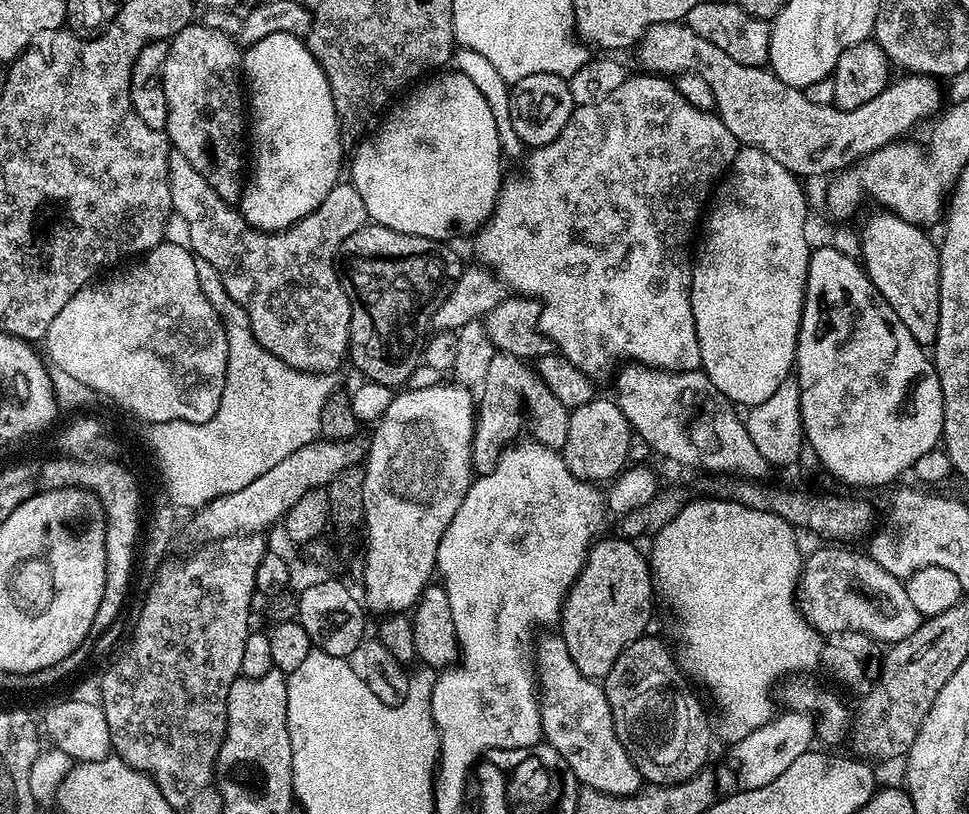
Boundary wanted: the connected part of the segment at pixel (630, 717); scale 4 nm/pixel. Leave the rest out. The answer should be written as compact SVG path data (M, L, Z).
M645 634L624 648L615 659L610 673L603 678L602 687L614 718L615 733L639 770L641 779L649 785L680 784L696 776L707 765L705 762L710 754L714 730L713 727L711 730L699 700L691 694L685 681L687 679L675 657L672 658L665 644L652 634Z

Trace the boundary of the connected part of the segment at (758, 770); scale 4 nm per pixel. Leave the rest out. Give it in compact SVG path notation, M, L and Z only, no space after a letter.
M784 710L773 715L766 726L760 726L741 740L731 745L732 756L724 760L726 771L717 773L717 785L725 793L735 791L758 790L758 786L766 786L782 774L782 770L788 769L794 763L794 758L806 754L812 747L812 740L817 739L816 721L809 713Z

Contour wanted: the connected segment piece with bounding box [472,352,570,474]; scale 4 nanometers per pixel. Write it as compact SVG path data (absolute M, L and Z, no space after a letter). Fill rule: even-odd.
M497 352L494 358L490 358L486 382L478 392L476 432L472 436L473 473L492 472L501 452L521 435L519 432L524 424L524 404L528 407L528 424L532 427L531 439L547 448L563 449L566 430L569 429L569 408L562 406L560 399L543 384L525 361Z

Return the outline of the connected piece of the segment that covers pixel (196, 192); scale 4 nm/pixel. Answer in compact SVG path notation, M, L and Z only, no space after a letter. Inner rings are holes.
M172 150L168 153L168 177L170 178L170 198L172 199L173 213L182 218L186 218L186 226L190 226L190 242L192 243L191 251L207 267L211 268L220 285L226 290L226 294L234 302L238 302L238 306L242 308L246 314L246 318L250 322L250 330L254 334L254 338L263 348L270 354L274 354L282 362L292 365L299 372L315 372L317 374L335 373L335 368L339 366L348 356L348 339L350 338L350 302L348 295L344 292L344 287L340 284L338 269L336 266L336 257L344 240L352 240L356 235L369 223L368 211L366 210L366 202L362 202L362 194L358 194L358 190L351 182L338 182L332 187L332 193L325 197L323 201L310 214L302 216L297 224L290 225L283 232L263 232L254 226L250 226L246 222L246 218L240 212L239 207L227 204L222 198L218 198L218 194L214 190L214 186L210 186L210 182L206 182L206 178L202 178L202 174L198 174L198 170L194 170L194 166L190 166L190 162L186 162L186 158L181 152Z

